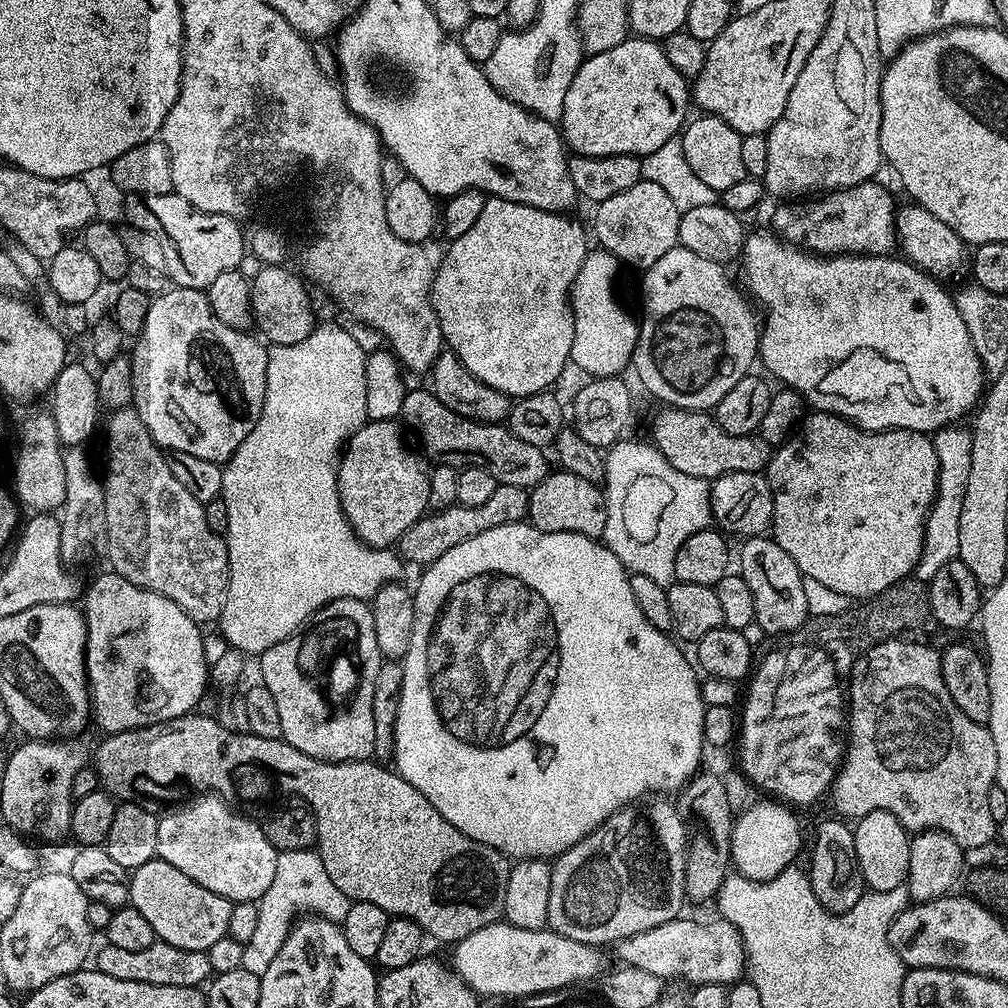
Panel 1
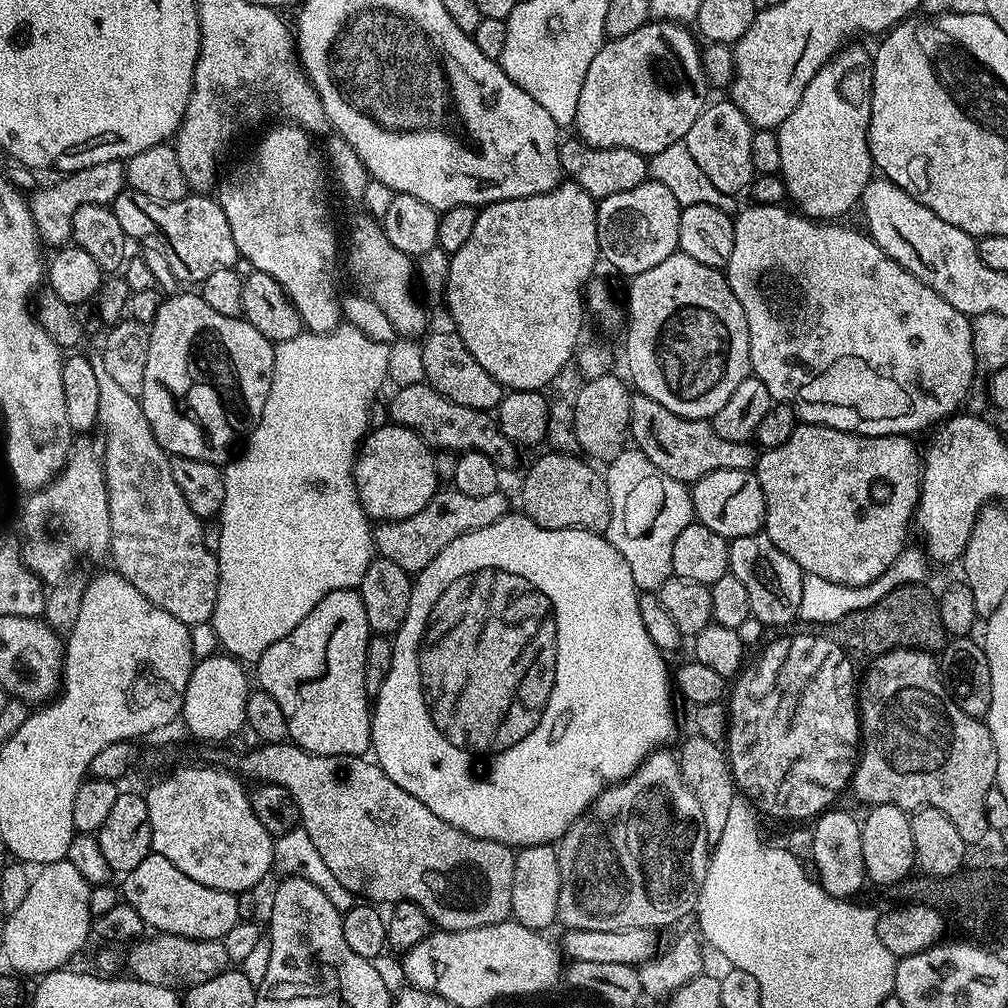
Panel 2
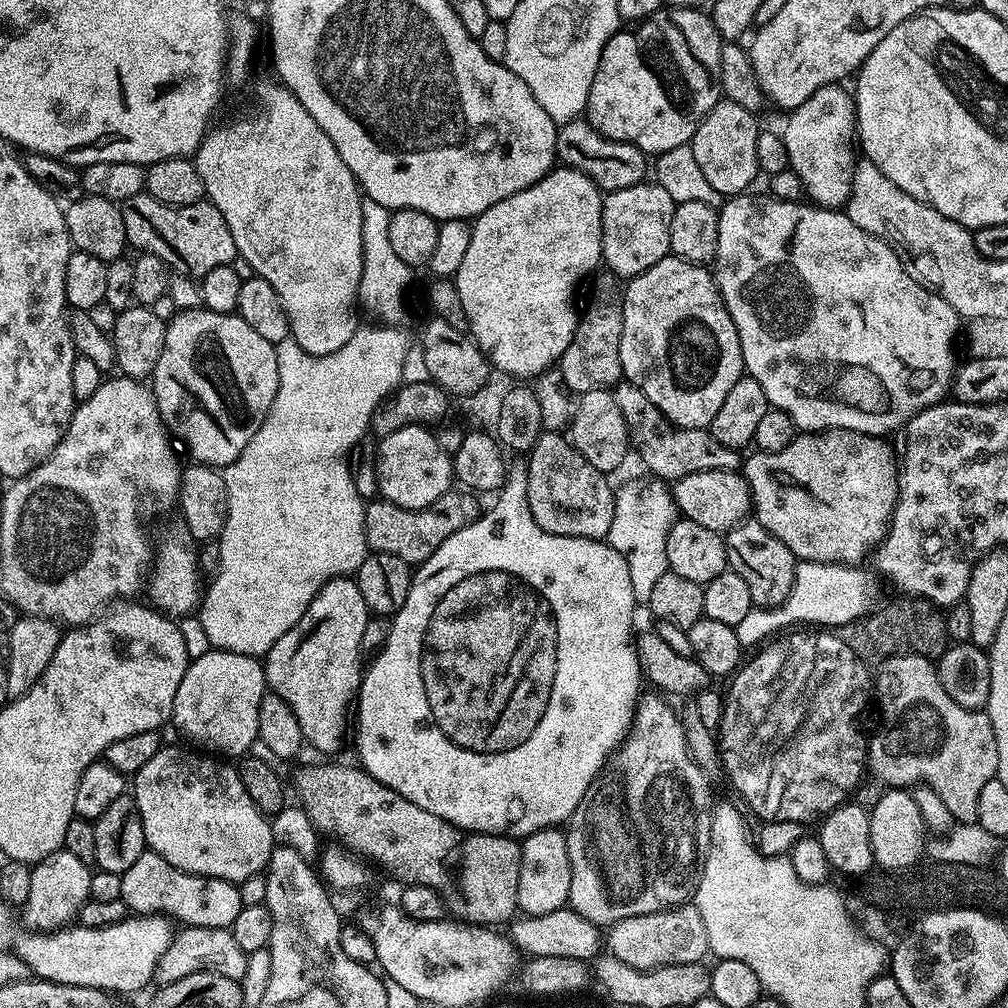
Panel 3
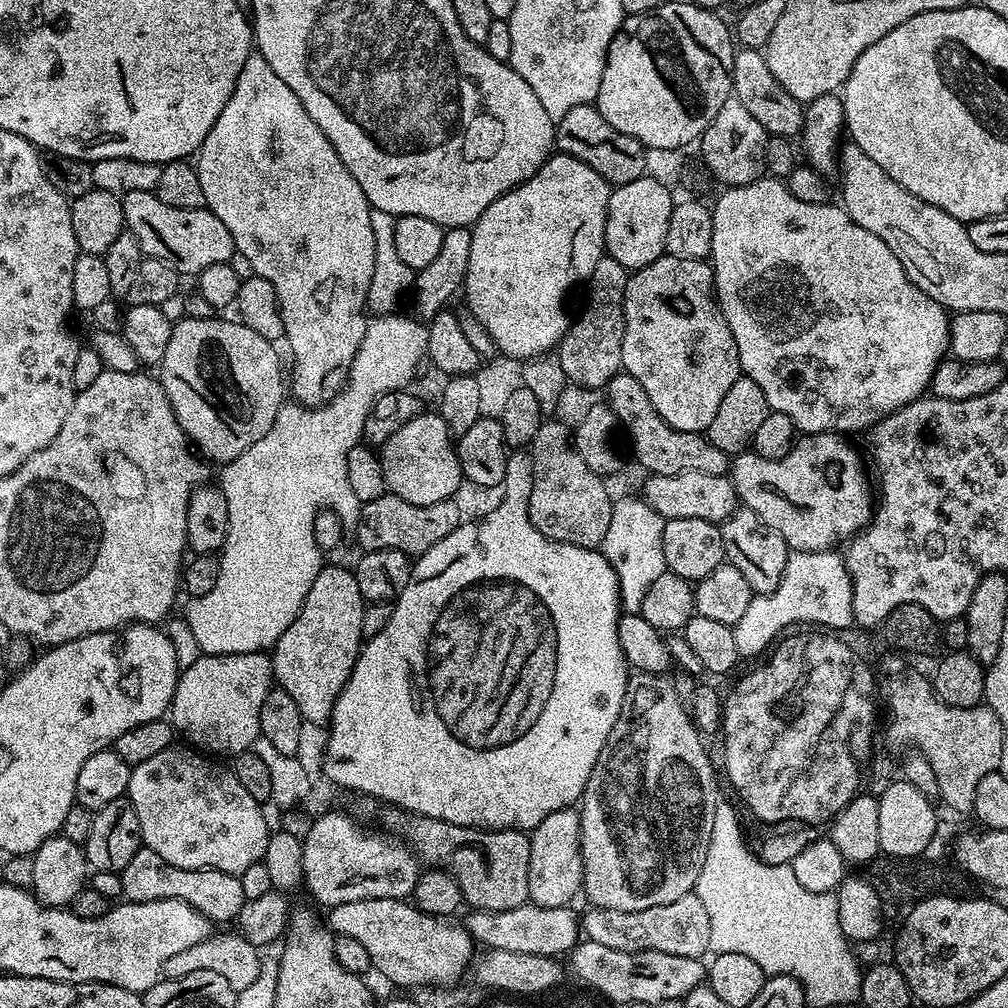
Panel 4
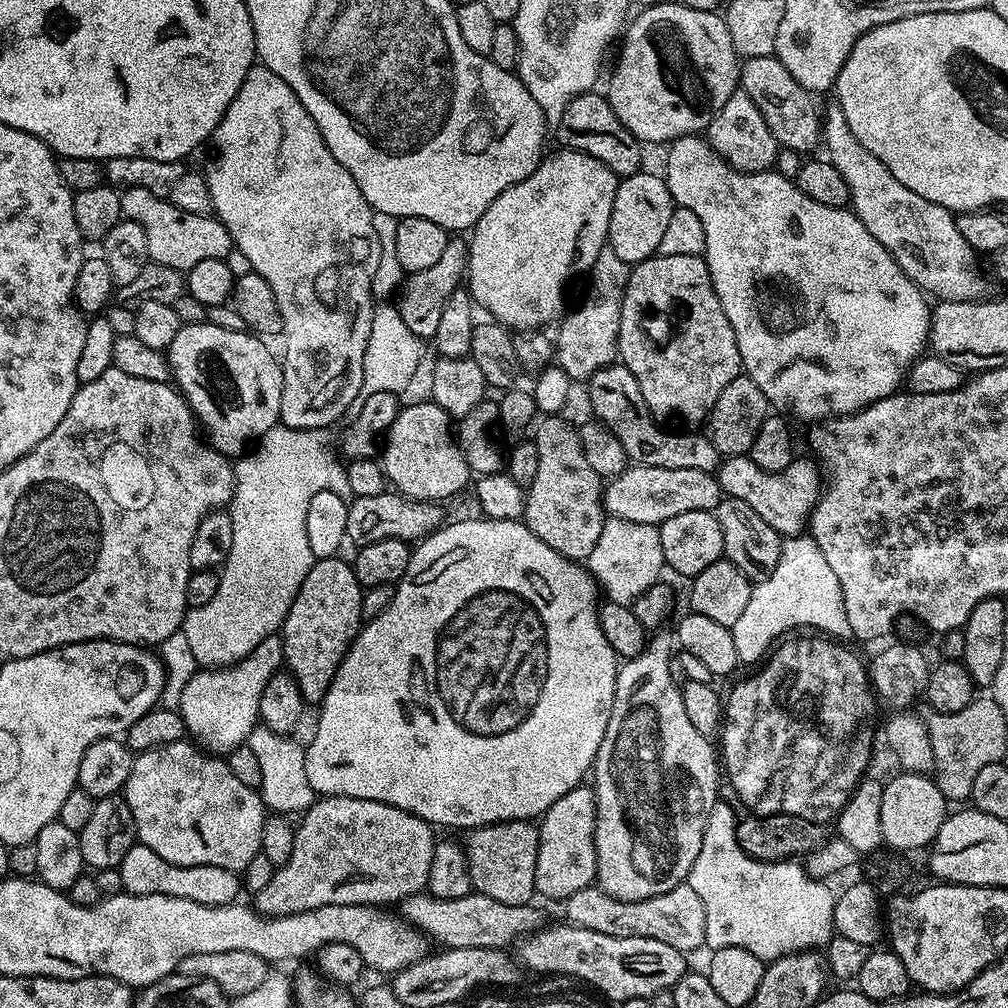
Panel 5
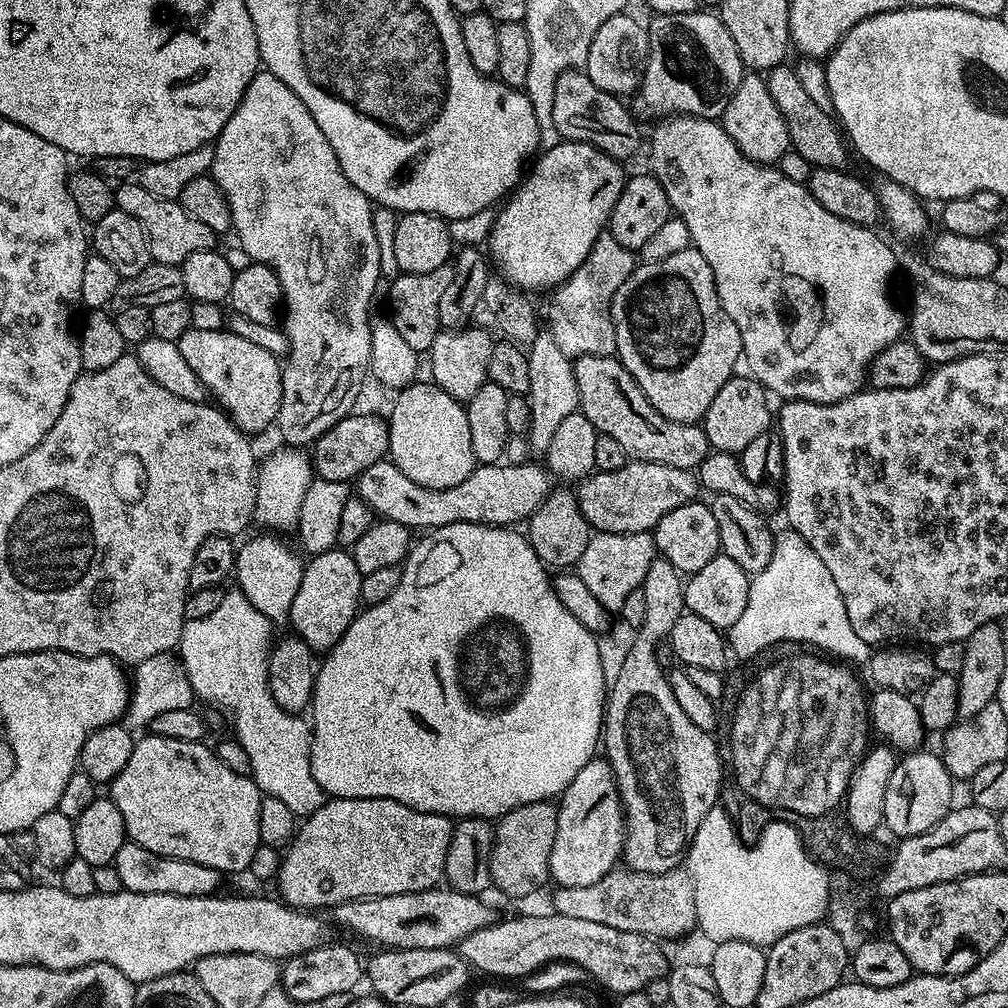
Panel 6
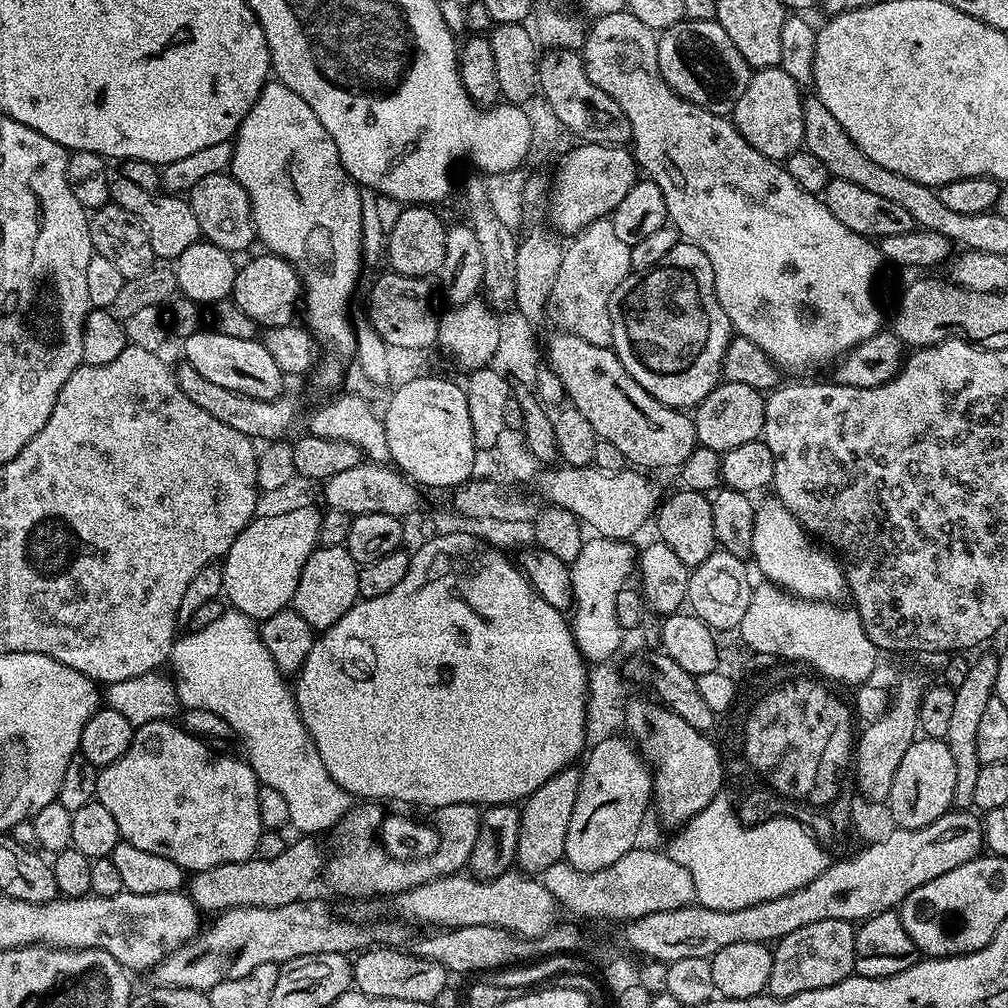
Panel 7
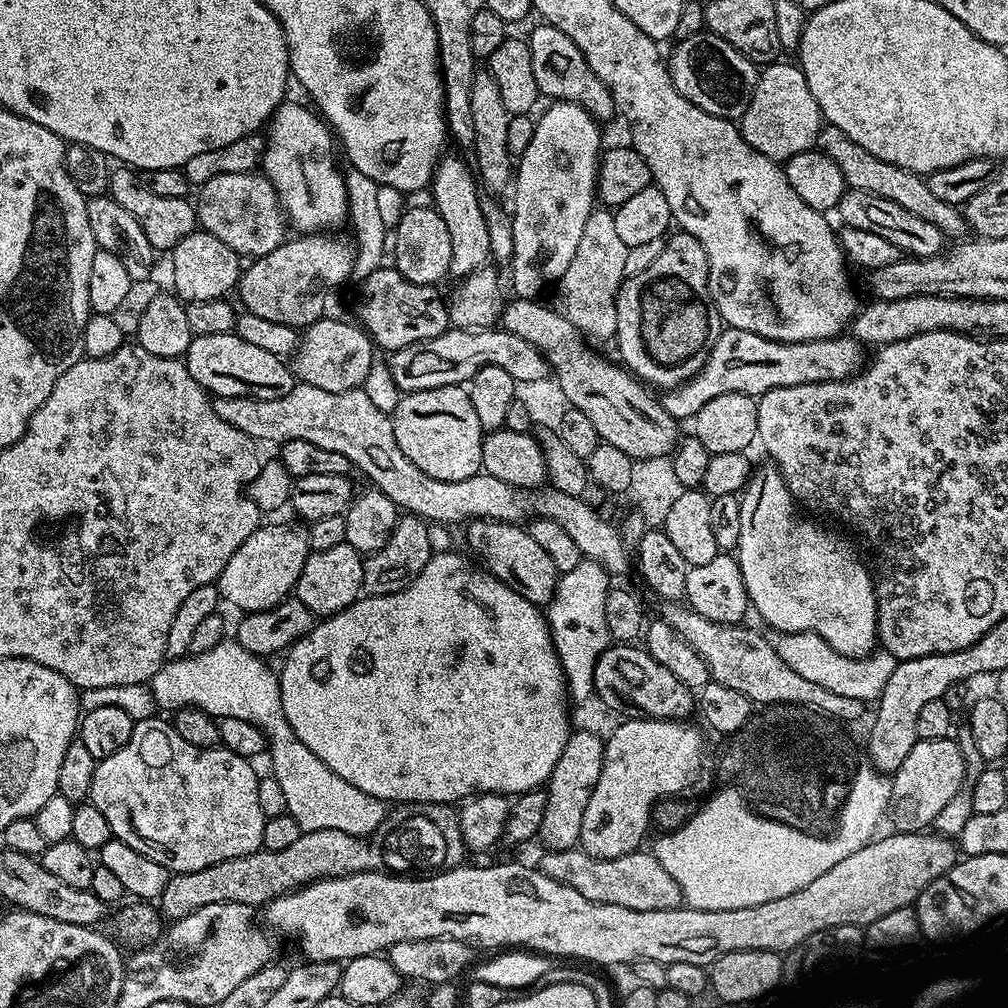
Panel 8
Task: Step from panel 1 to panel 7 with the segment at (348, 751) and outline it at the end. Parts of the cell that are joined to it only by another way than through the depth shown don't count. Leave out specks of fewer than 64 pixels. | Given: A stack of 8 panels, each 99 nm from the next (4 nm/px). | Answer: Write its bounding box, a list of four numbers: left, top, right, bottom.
[291,546,361,630]

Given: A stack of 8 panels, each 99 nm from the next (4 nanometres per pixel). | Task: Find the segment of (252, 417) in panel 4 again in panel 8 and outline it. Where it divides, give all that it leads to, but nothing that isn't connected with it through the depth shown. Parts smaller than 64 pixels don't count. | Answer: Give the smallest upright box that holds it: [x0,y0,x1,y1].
[186,331,294,400]

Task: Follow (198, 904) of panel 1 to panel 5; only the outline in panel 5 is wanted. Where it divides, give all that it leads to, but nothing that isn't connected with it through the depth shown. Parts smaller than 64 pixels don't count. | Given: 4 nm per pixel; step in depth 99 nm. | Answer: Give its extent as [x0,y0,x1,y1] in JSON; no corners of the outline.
[119,842,242,906]

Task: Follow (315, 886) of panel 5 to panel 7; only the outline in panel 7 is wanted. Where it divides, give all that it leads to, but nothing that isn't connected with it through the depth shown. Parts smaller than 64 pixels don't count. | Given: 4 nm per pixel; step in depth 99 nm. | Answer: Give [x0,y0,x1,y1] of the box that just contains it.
[322,802,481,898]

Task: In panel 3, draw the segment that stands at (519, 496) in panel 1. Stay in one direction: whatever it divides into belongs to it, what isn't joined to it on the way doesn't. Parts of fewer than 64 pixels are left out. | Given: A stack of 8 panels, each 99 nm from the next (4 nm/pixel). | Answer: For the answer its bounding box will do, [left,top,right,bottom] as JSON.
[364,490,482,566]

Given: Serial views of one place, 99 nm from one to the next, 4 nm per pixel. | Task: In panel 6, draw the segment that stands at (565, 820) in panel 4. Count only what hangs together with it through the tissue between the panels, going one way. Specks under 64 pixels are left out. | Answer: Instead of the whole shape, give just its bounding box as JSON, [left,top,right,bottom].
[548,758,624,886]

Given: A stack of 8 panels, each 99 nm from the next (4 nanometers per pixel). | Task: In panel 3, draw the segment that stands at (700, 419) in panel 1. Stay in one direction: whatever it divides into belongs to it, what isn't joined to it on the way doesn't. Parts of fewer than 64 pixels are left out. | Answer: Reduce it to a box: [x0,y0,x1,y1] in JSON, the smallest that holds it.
[615,382,742,482]

